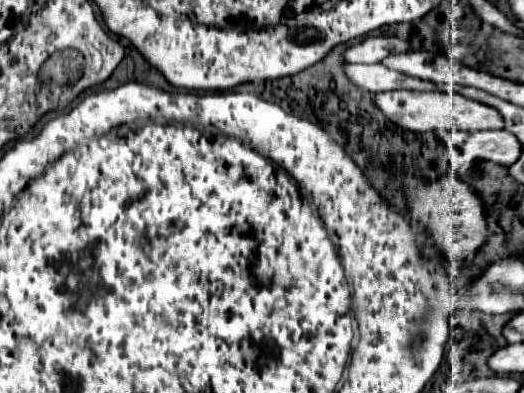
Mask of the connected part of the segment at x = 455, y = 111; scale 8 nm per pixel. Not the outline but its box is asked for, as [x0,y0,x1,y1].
[374,91,504,133]

